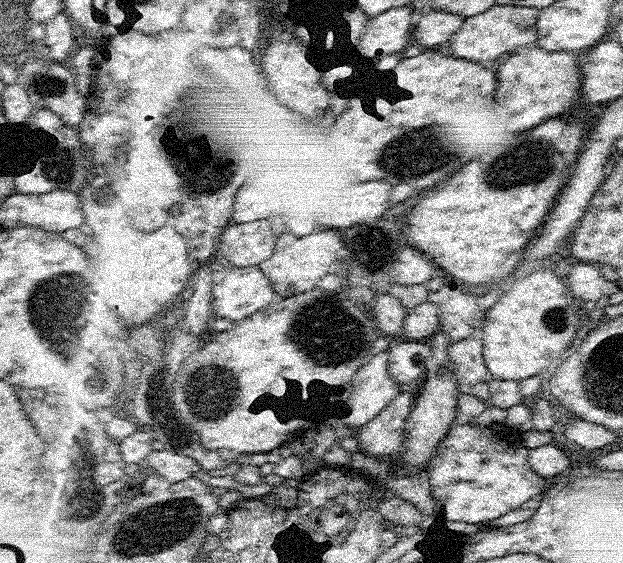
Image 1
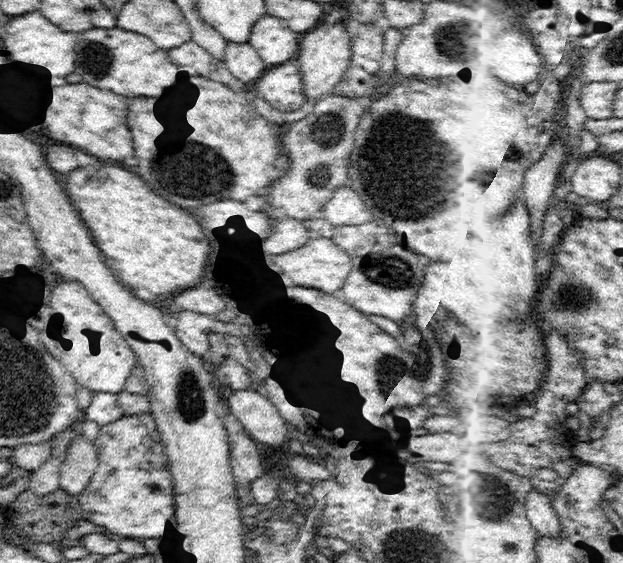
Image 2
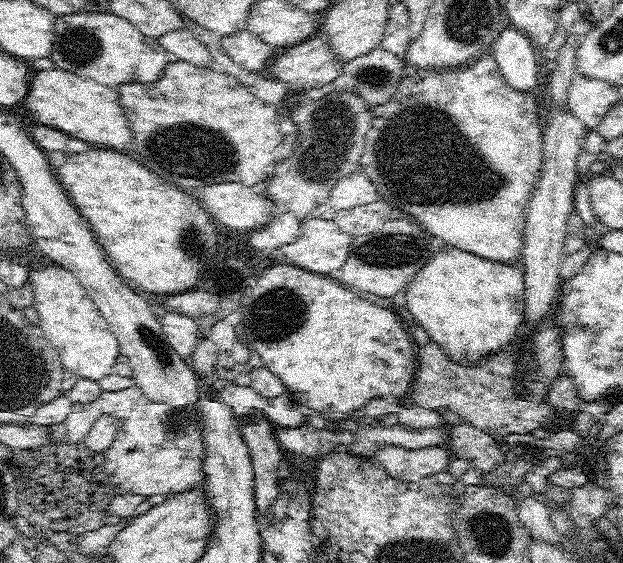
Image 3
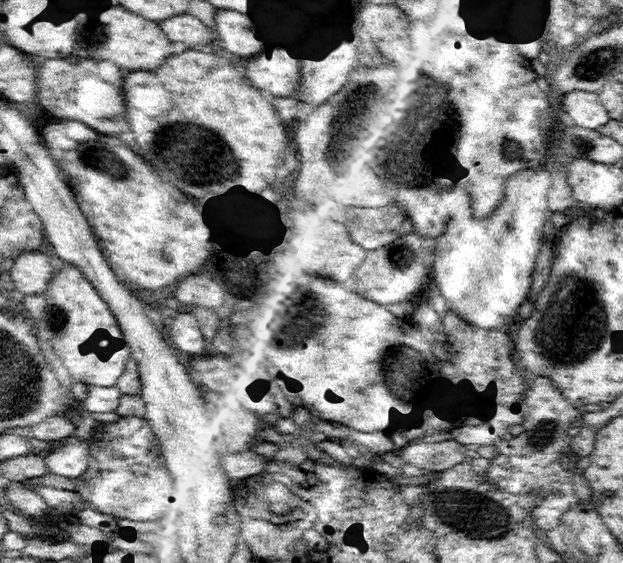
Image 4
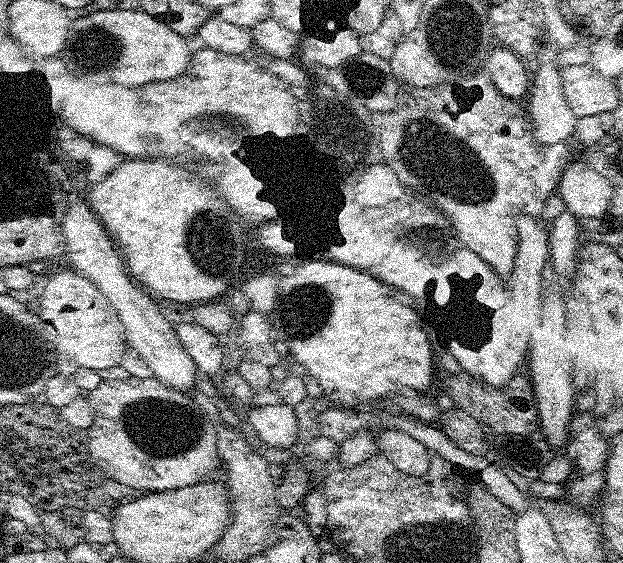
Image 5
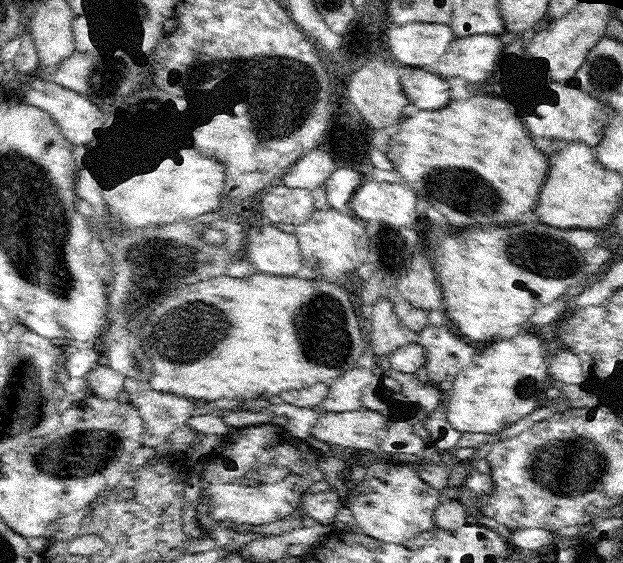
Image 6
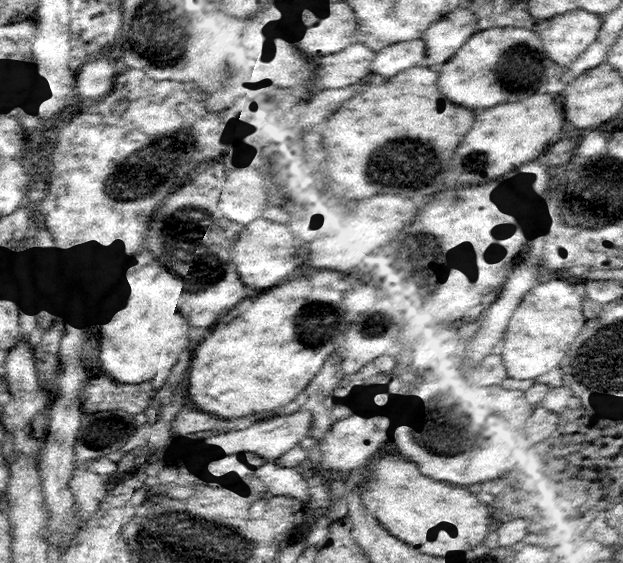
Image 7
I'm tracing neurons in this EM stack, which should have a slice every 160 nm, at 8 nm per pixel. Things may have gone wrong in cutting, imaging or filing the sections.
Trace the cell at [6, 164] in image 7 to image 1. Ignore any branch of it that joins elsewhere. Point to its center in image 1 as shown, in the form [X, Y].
[58, 210]

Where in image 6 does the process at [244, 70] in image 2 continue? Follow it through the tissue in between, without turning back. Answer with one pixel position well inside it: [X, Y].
[473, 57]

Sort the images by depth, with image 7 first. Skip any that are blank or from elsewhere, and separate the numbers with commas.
7, 5, 3, 2, 4, 1, 6

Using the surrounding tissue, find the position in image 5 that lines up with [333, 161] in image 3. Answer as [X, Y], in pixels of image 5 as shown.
[348, 151]

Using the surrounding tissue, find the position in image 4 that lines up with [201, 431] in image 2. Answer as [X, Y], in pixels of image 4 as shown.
[191, 426]

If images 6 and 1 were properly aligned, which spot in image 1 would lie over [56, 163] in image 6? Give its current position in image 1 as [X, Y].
[68, 255]

